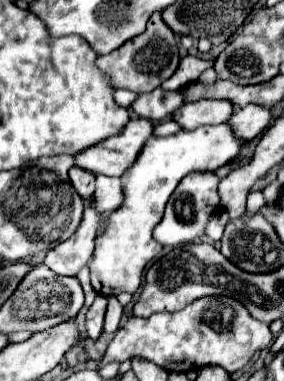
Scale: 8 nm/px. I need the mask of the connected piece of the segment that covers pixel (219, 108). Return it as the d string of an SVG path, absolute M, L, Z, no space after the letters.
M201 99L195 103L185 103L173 113L173 119L187 131L193 131L201 125L219 125L229 121L233 115L233 103L225 99Z

